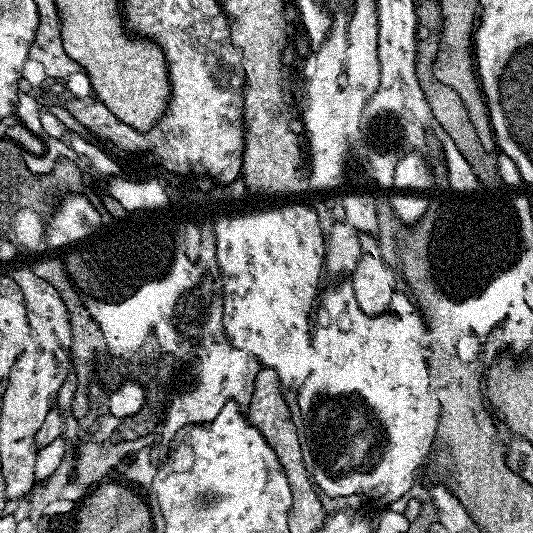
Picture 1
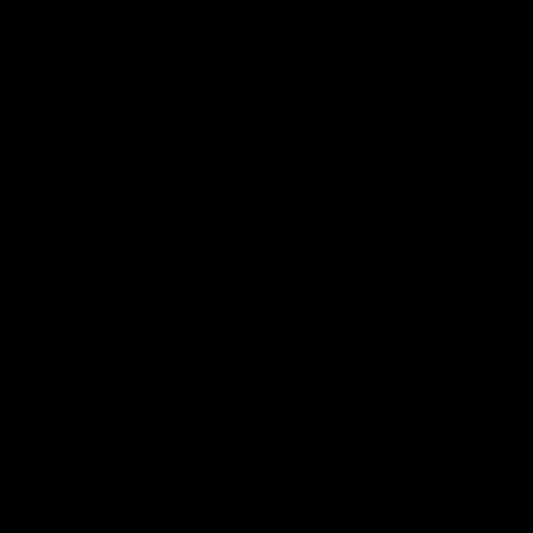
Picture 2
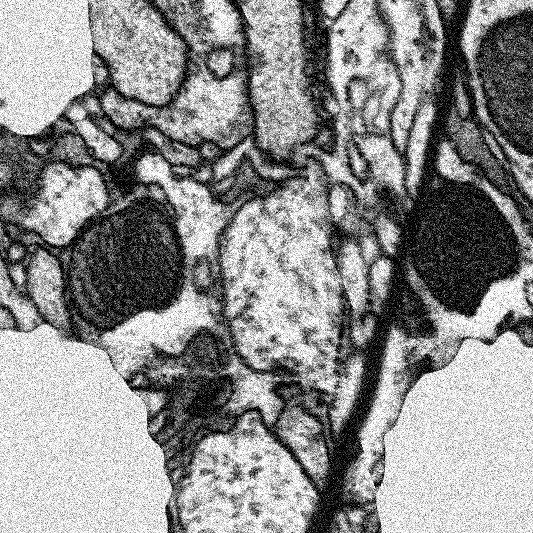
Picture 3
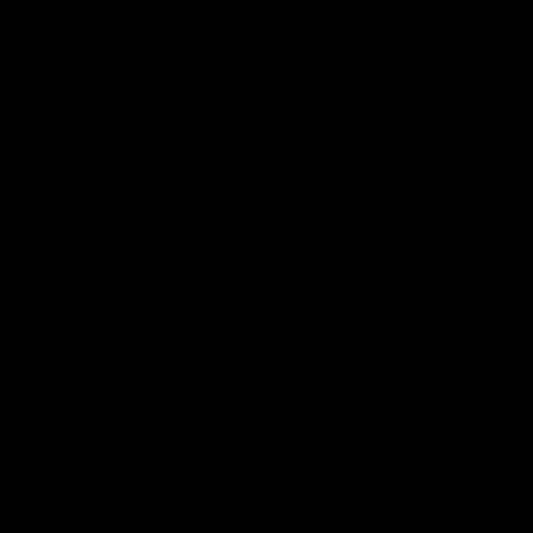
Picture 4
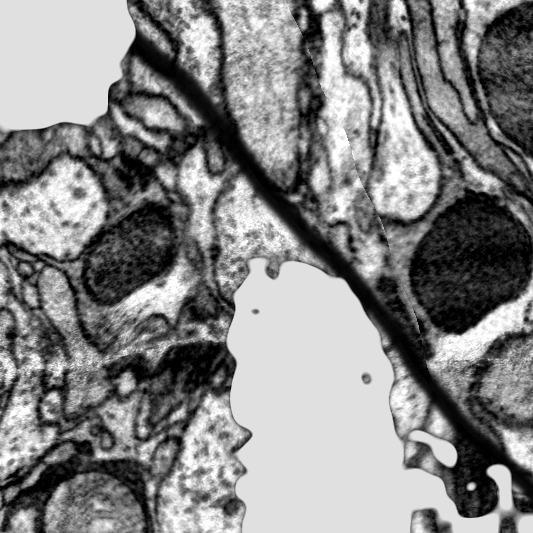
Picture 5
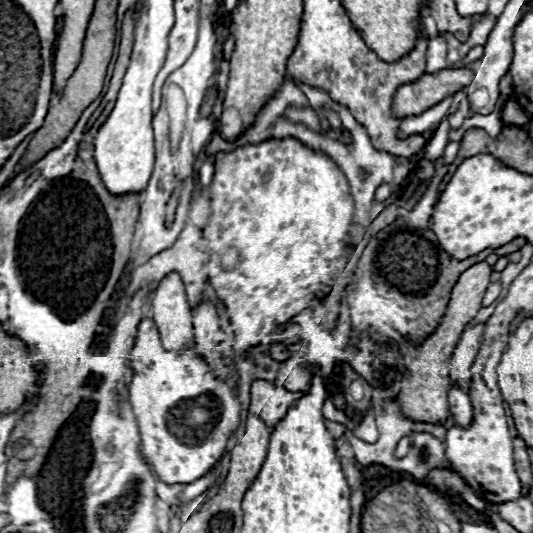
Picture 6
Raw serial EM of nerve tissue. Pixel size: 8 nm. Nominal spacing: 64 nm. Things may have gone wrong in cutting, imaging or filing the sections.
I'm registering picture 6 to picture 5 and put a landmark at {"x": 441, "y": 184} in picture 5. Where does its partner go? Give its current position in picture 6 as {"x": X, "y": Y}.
{"x": 96, "y": 166}

